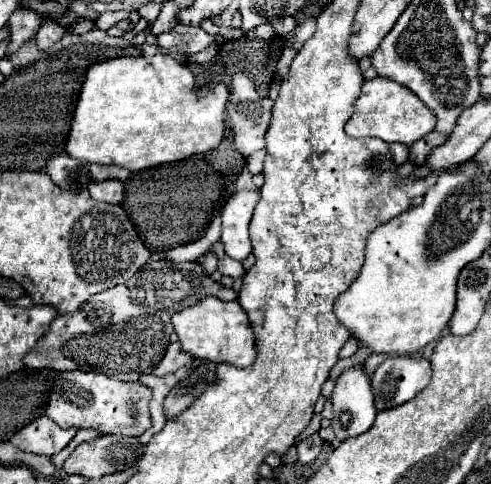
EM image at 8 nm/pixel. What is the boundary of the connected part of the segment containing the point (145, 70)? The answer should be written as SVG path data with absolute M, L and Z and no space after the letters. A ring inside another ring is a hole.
M156 54L152 58L150 56L138 56L138 58L126 56L126 58L112 58L112 60L94 64L86 72L86 80L83 83L74 111L70 134L68 134L68 140L66 140L66 152L70 156L74 156L76 160L82 160L82 162L96 162L96 164L106 164L106 166L116 164L116 166L128 168L132 172L138 172L138 170L144 170L144 168L154 168L154 166L160 166L160 164L180 162L180 160L186 160L190 156L194 156L194 154L206 154L210 150L216 150L218 144L222 142L222 136L224 136L224 112L226 112L228 94L230 94L230 88L224 82L204 82L204 84L198 84L194 74L190 72L190 68L186 64L176 62L168 54Z

